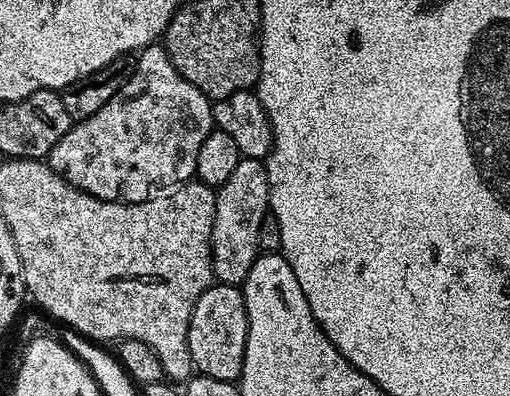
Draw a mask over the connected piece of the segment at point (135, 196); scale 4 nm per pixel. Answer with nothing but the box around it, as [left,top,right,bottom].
[48,42,215,204]

